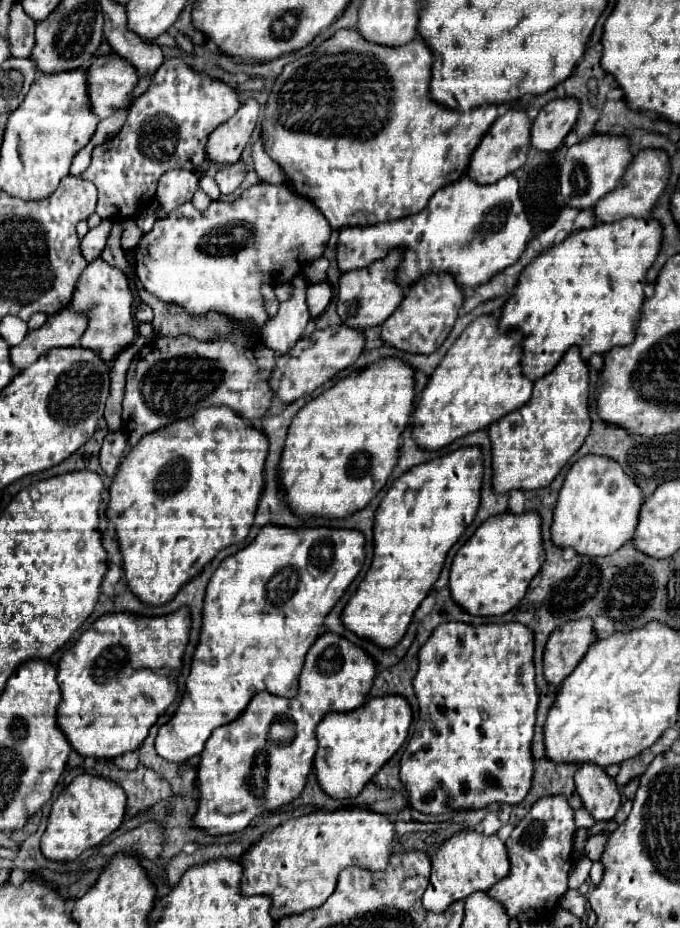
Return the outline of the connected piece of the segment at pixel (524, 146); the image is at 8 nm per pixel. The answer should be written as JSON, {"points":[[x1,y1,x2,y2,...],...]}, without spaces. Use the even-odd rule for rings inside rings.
{"points":[[508,109,502,117,494,121,494,125,488,129,480,145,476,147,472,161,468,165,468,177,472,177,476,183,496,183,504,175,514,173,526,163,528,147,530,147,530,127,532,121,524,109]]}

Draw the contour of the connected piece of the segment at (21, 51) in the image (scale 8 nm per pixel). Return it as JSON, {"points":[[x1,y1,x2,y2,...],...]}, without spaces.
{"points":[[18,19,10,23,10,51,14,57,30,57,34,47,34,23]]}

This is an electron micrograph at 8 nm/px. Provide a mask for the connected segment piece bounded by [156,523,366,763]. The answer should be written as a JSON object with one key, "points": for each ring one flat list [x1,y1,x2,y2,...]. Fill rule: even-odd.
{"points":[[272,523,264,525,248,547,226,557,208,583,200,643,192,657,194,661,186,679,184,699,180,701,176,715,172,715,172,719,158,731,158,755,172,763,184,763,190,757,200,755,210,733,216,727,234,721,246,709,248,701,260,691,270,691,282,697,298,695,298,675,302,671,306,651,310,651,312,643,322,633,326,615,360,573,364,559,366,537,358,529,294,529]]}

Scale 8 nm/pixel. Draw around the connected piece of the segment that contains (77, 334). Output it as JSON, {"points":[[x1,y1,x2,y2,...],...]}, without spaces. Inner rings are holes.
{"points":[[64,307,62,311,58,311,58,315,48,317,40,329,28,331,24,341,10,349,10,359,14,367,22,371,52,347,78,345,86,327,88,327,86,313,78,313,72,307]]}

